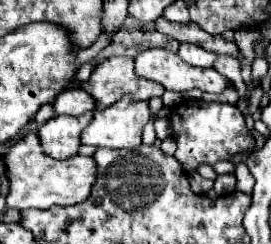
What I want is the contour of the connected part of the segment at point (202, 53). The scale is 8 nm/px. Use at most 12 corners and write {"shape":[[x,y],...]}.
{"shape":[[183,43],[179,57],[189,65],[213,67],[217,55]]}

